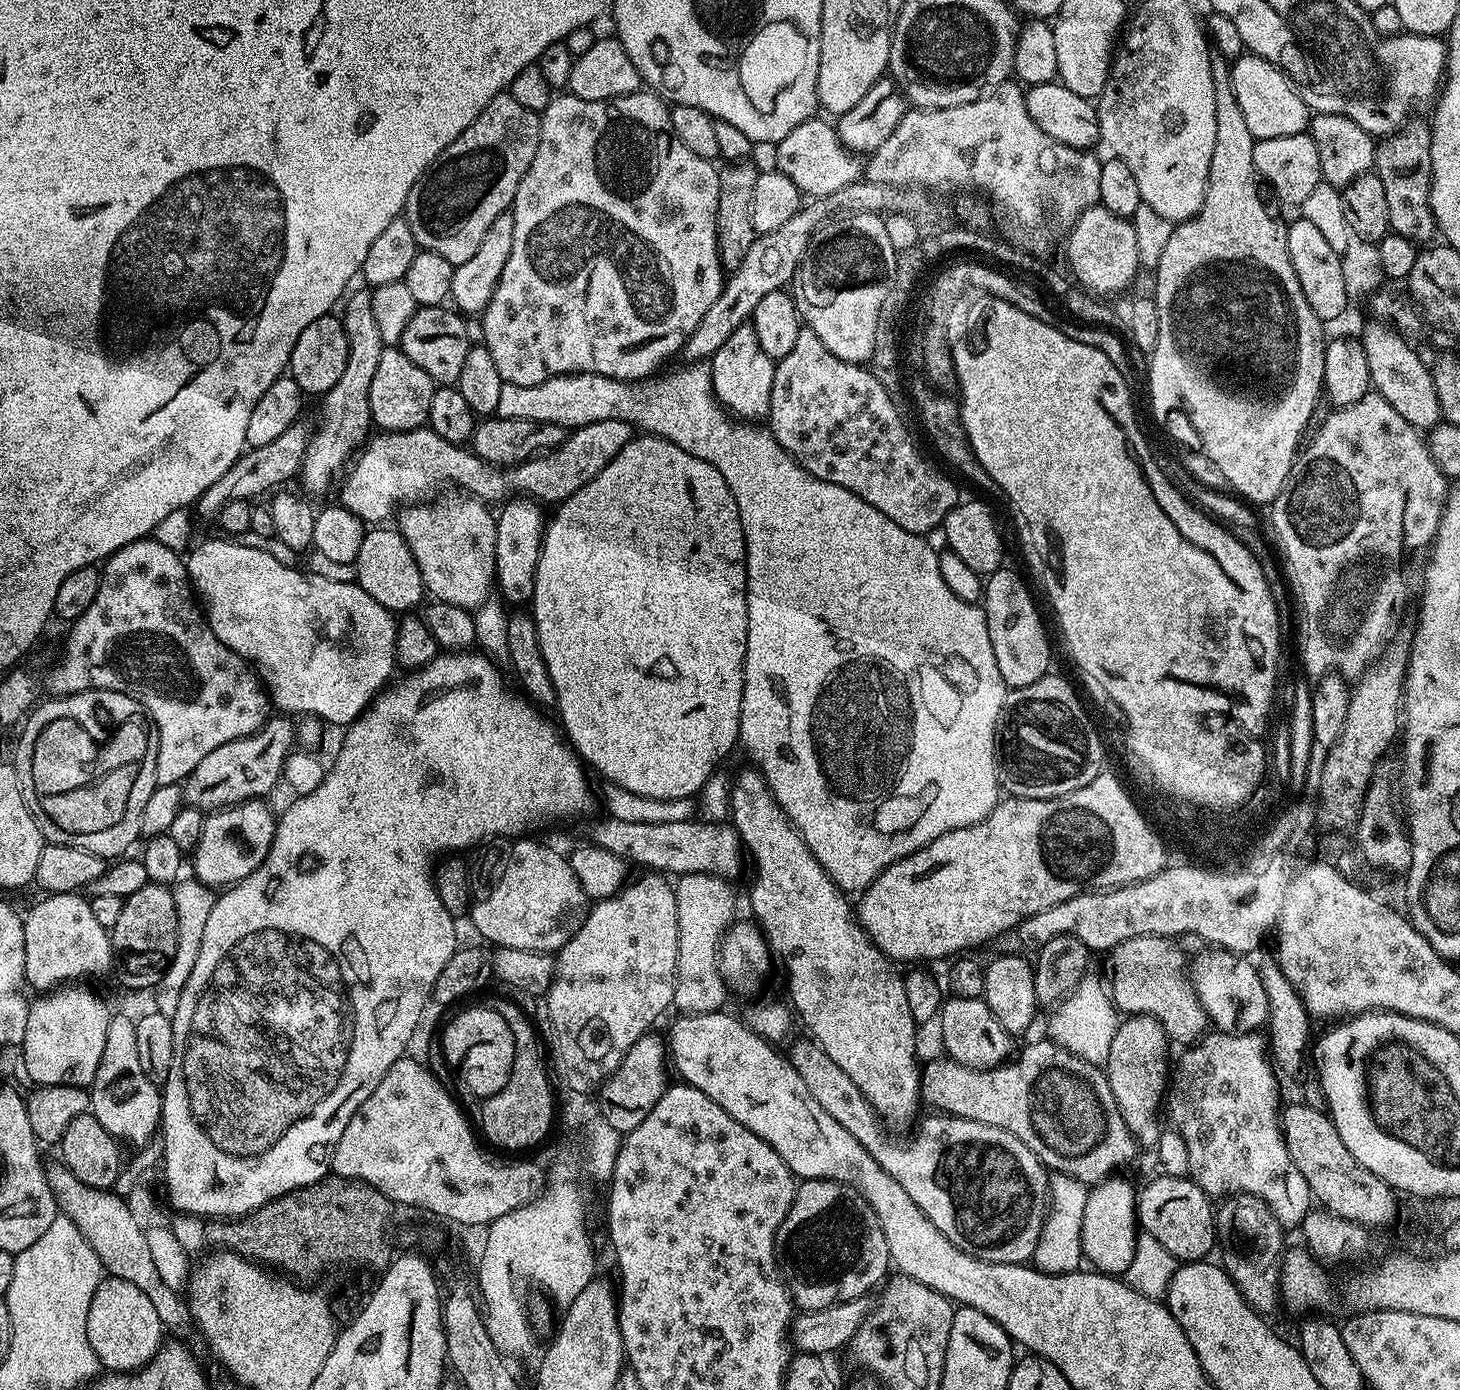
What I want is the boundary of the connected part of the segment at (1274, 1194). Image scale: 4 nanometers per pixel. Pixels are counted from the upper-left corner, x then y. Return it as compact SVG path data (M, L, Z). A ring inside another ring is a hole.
M1212 1030L1201 1036L1195 1044L1185 1047L1181 1051L1184 1053L1181 1054L1180 1061L1177 1064L1175 1061L1174 1071L1171 1073L1170 1083L1167 1085L1166 1110L1168 1108L1168 1116L1172 1119L1171 1127L1182 1138L1186 1138L1186 1148L1190 1150L1190 1170L1188 1171L1188 1176L1209 1198L1223 1198L1232 1195L1234 1192L1254 1194L1258 1198L1262 1198L1262 1202L1266 1202L1266 1206L1270 1206L1274 1218L1278 1218L1278 1222L1285 1230L1292 1230L1295 1224L1296 1227L1303 1225L1305 1218L1308 1217L1308 1213L1313 1211L1314 1197L1310 1186L1306 1186L1306 1178L1302 1178L1298 1166L1294 1166L1294 1158L1290 1156L1290 1150L1286 1148L1284 1129L1280 1127L1282 1103L1280 1104L1280 1084L1276 1081L1278 1072L1272 1063L1270 1048L1266 1043L1265 1037L1263 1040L1262 1037L1256 1035L1255 1031Z

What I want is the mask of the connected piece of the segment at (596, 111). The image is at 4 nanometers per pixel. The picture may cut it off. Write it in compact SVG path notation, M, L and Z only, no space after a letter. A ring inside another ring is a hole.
M641 90L619 96L613 100L583 100L571 94L557 95L550 102L550 106L546 106L546 110L540 113L538 150L534 153L534 162L530 162L530 170L526 170L522 182L518 182L518 194L514 194L514 202L510 209L514 218L514 250L510 250L510 258L506 261L506 270L502 270L502 278L498 280L498 286L494 290L494 298L490 298L486 310L482 313L482 320L484 320L482 344L488 348L490 356L494 358L494 363L498 366L498 372L504 383L514 386L538 386L542 382L546 382L549 376L573 376L576 372L593 372L594 374L602 374L606 378L625 382L644 382L649 379L648 375L667 356L672 356L675 352L677 355L688 341L688 336L694 330L694 326L698 326L698 322L702 322L706 310L710 310L710 306L714 306L714 298L718 298L718 294L724 289L726 272L721 265L719 246L716 244L715 219L718 218L718 192L719 171L717 165L706 158L698 158L698 154L686 150L686 146L682 146L682 142L678 142L678 138L674 134L674 126L670 126L669 105L661 100L655 92Z

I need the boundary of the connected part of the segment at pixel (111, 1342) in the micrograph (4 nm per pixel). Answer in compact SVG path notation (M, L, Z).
M117 1276L104 1278L90 1304L86 1333L94 1354L109 1373L136 1372L147 1367L166 1338L166 1329L154 1310L154 1302L134 1286Z

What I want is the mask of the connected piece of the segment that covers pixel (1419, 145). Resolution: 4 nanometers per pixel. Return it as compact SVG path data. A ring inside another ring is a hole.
M1405 126L1392 136L1383 137L1376 145L1374 175L1386 189L1386 210L1390 210L1389 229L1417 246L1428 246L1437 239L1436 219L1430 206L1432 133L1427 127Z

